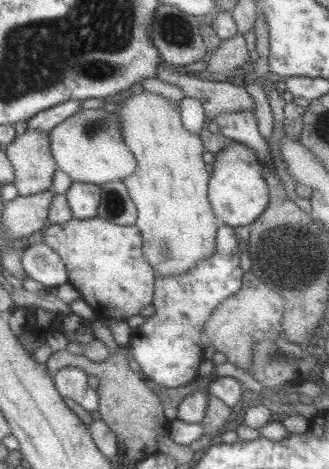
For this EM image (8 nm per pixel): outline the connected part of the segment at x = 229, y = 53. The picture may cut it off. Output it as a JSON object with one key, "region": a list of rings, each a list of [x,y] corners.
{"region":[[[237,33],[232,38],[224,39],[218,50],[210,54],[206,69],[211,73],[228,74],[236,68],[250,66],[249,59],[245,37]]]}

